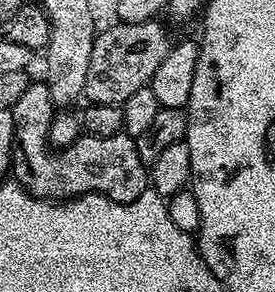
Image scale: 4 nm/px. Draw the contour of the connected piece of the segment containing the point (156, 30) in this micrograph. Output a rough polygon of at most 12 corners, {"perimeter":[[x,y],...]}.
{"perimeter":[[162,20],[96,33],[83,97],[122,106],[169,55]]}

